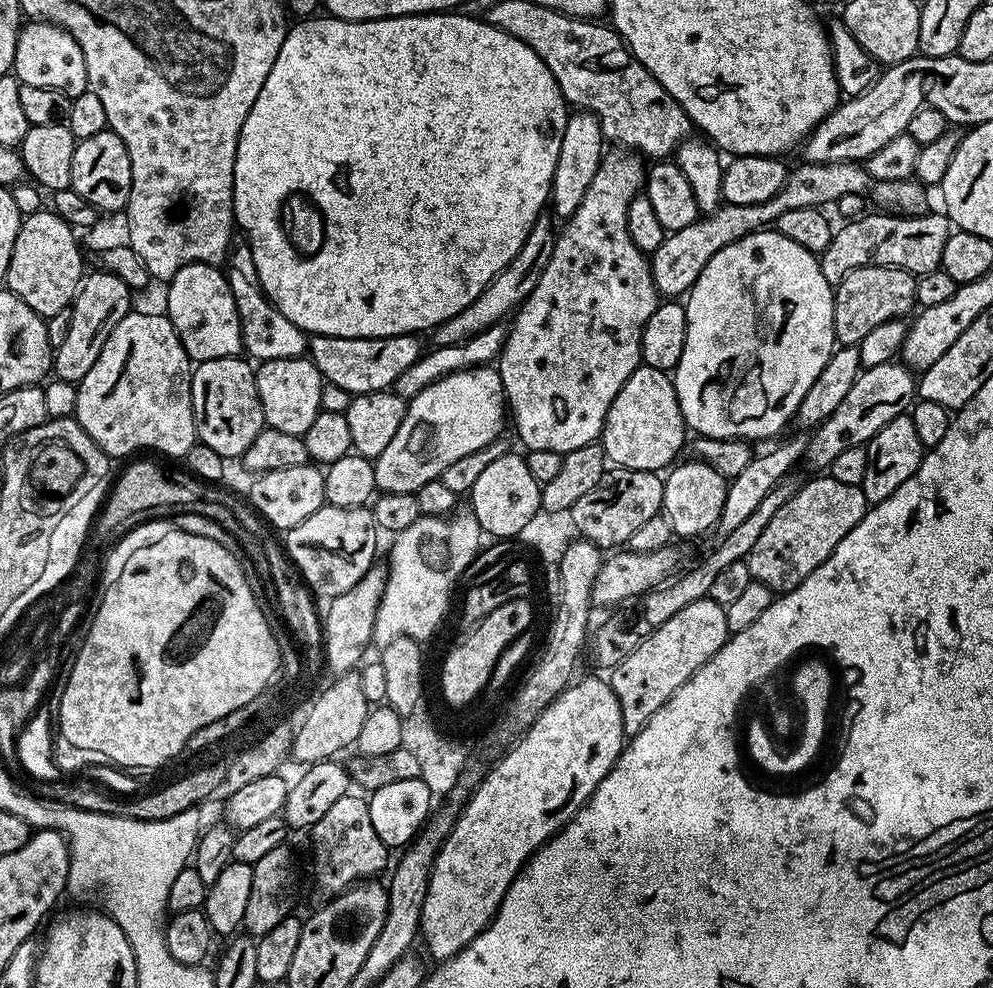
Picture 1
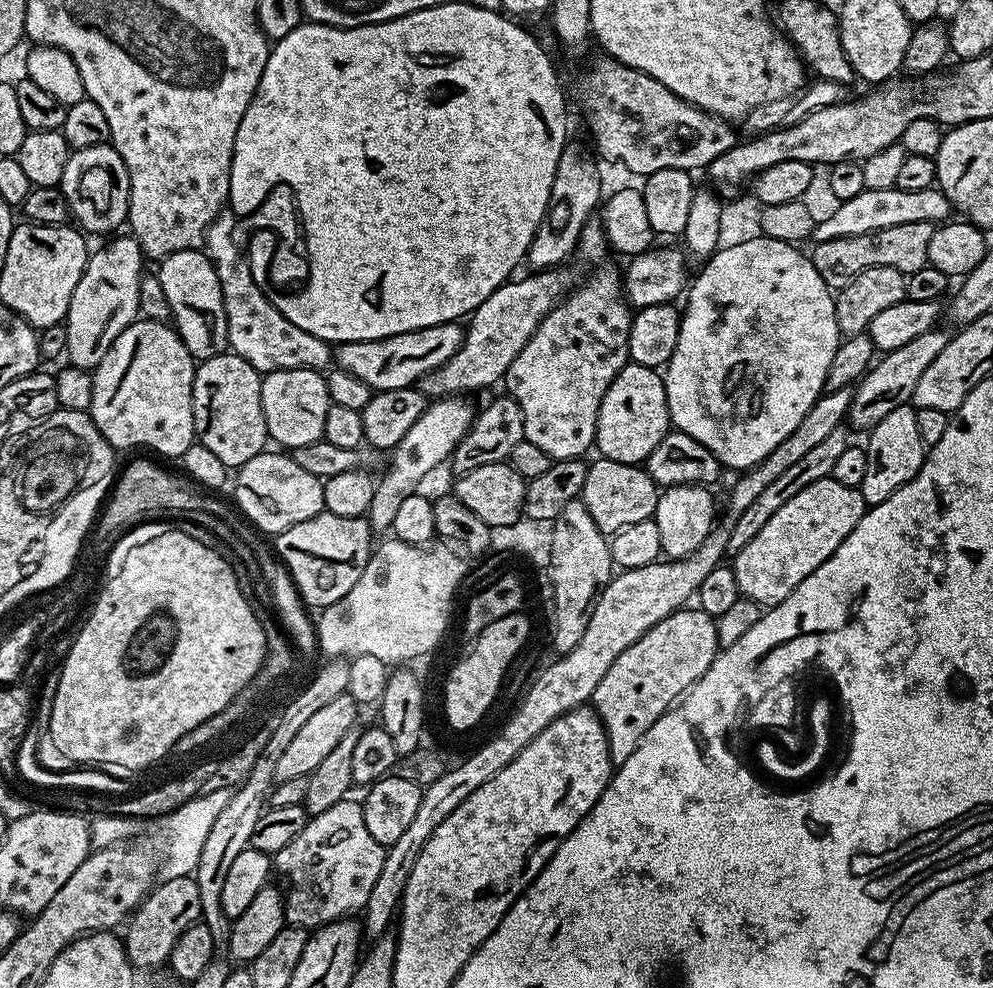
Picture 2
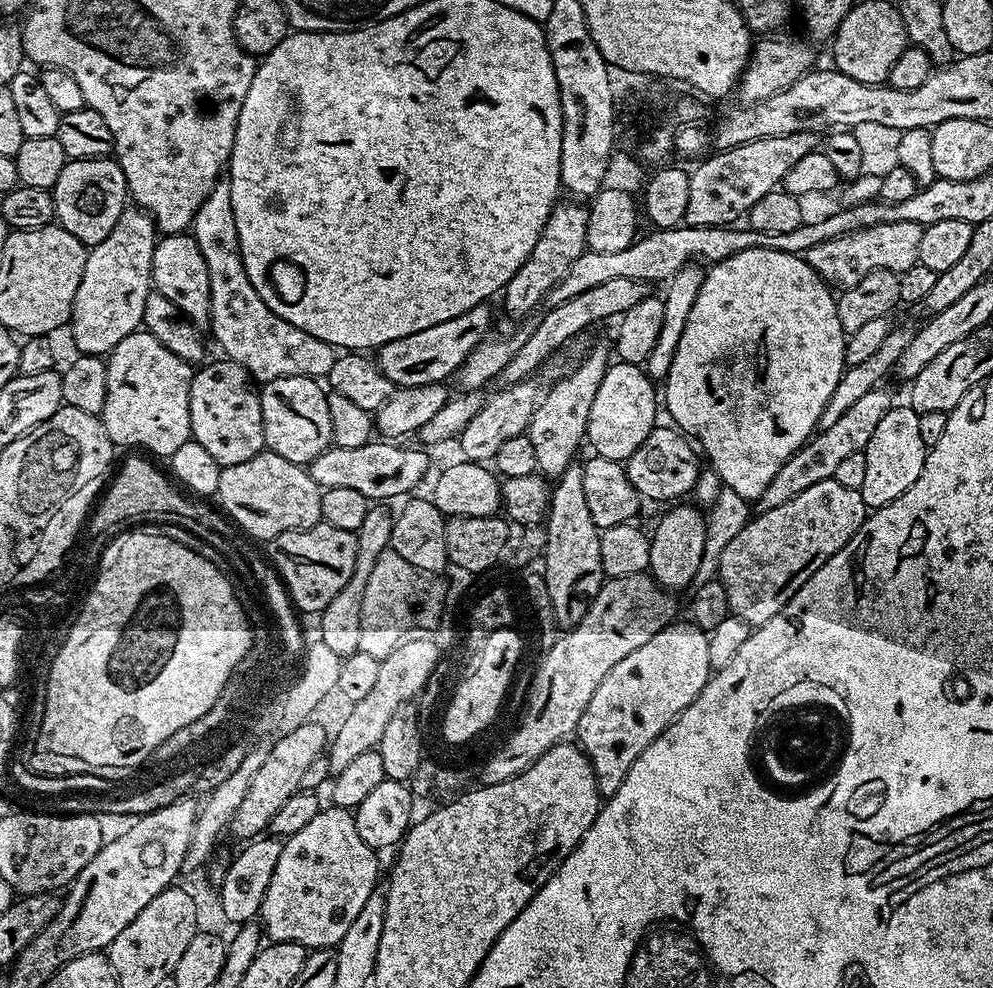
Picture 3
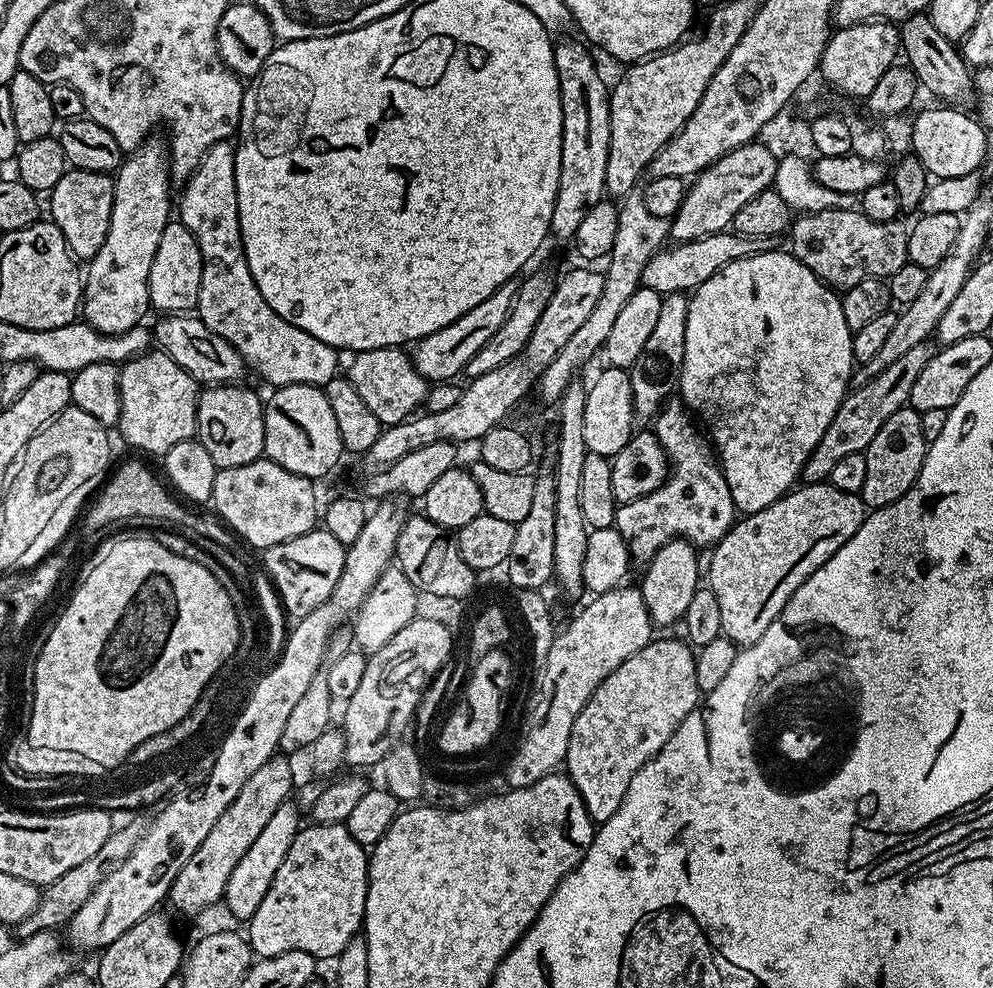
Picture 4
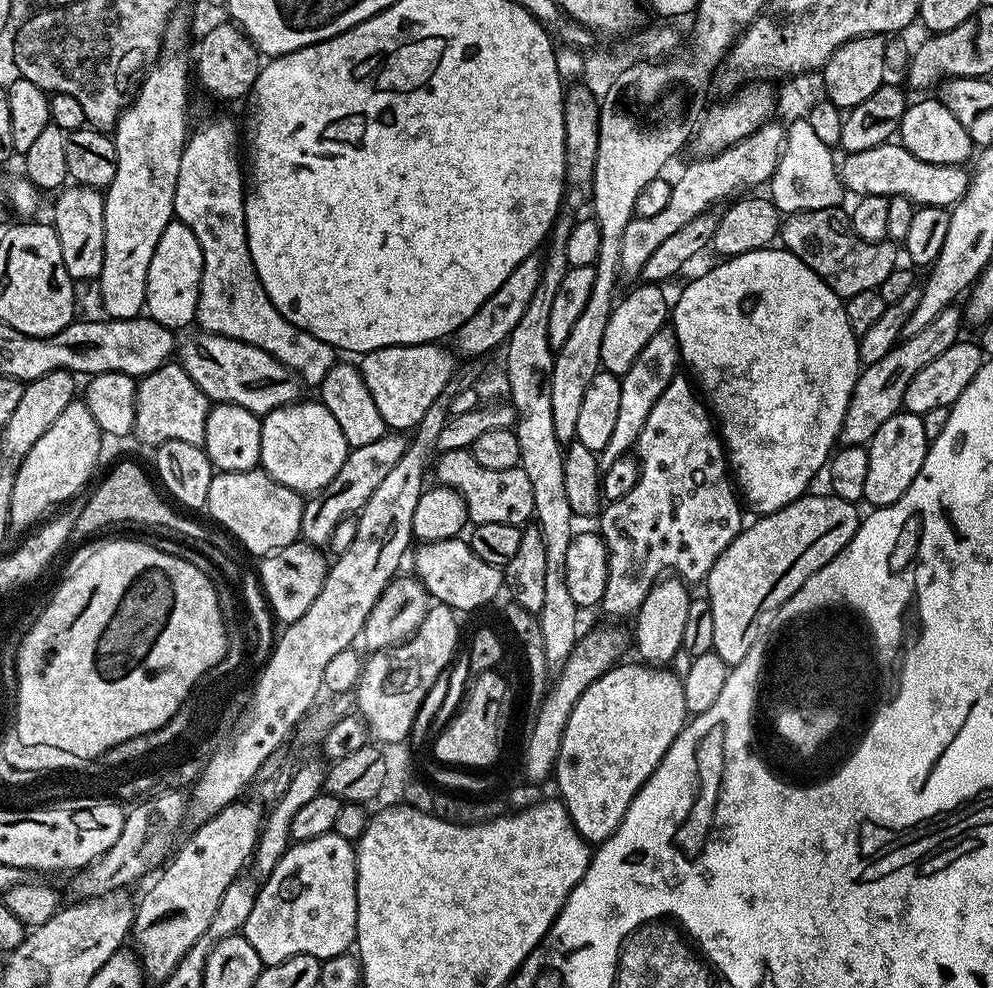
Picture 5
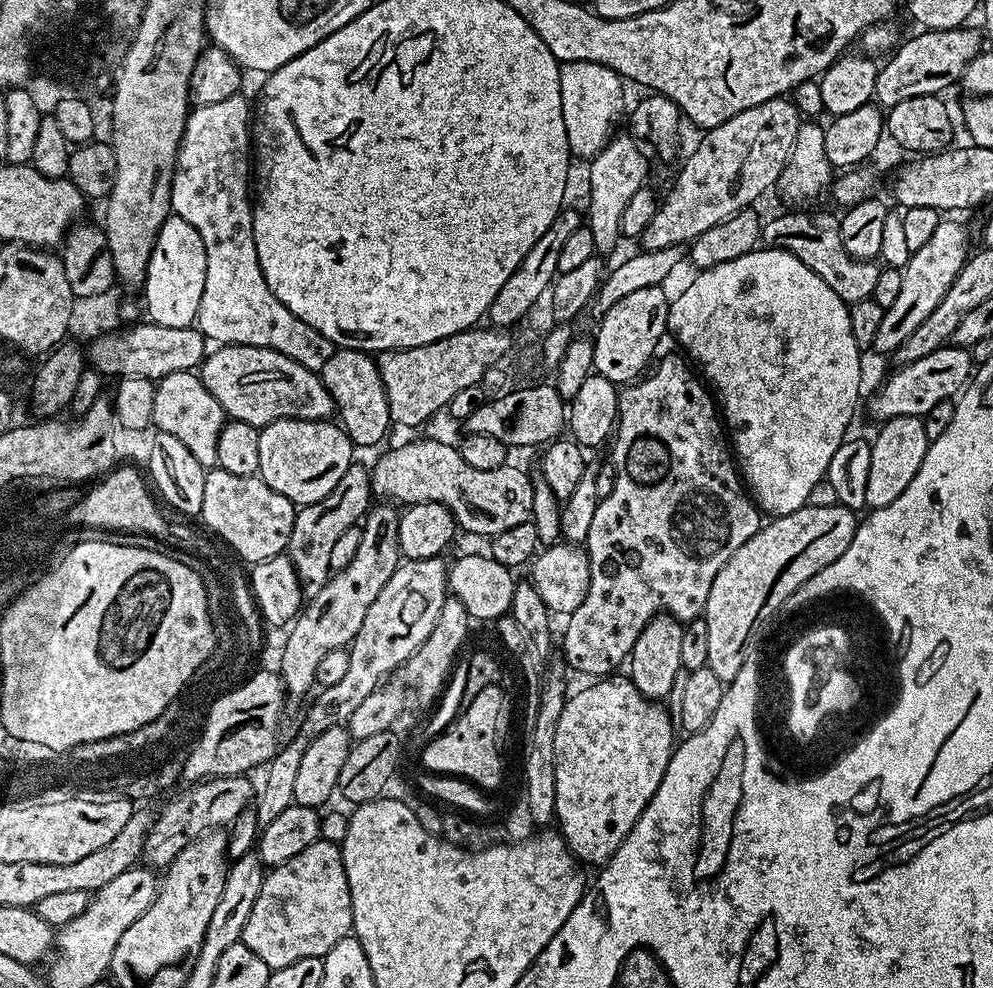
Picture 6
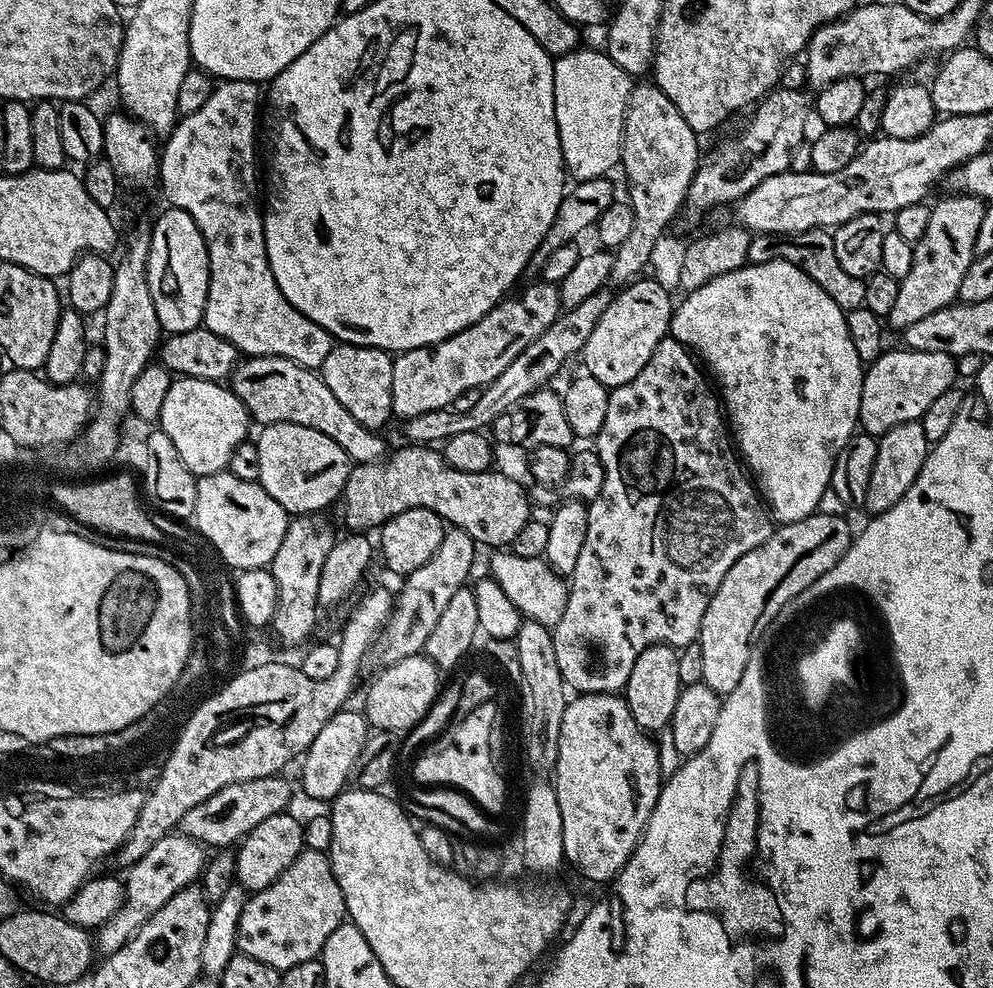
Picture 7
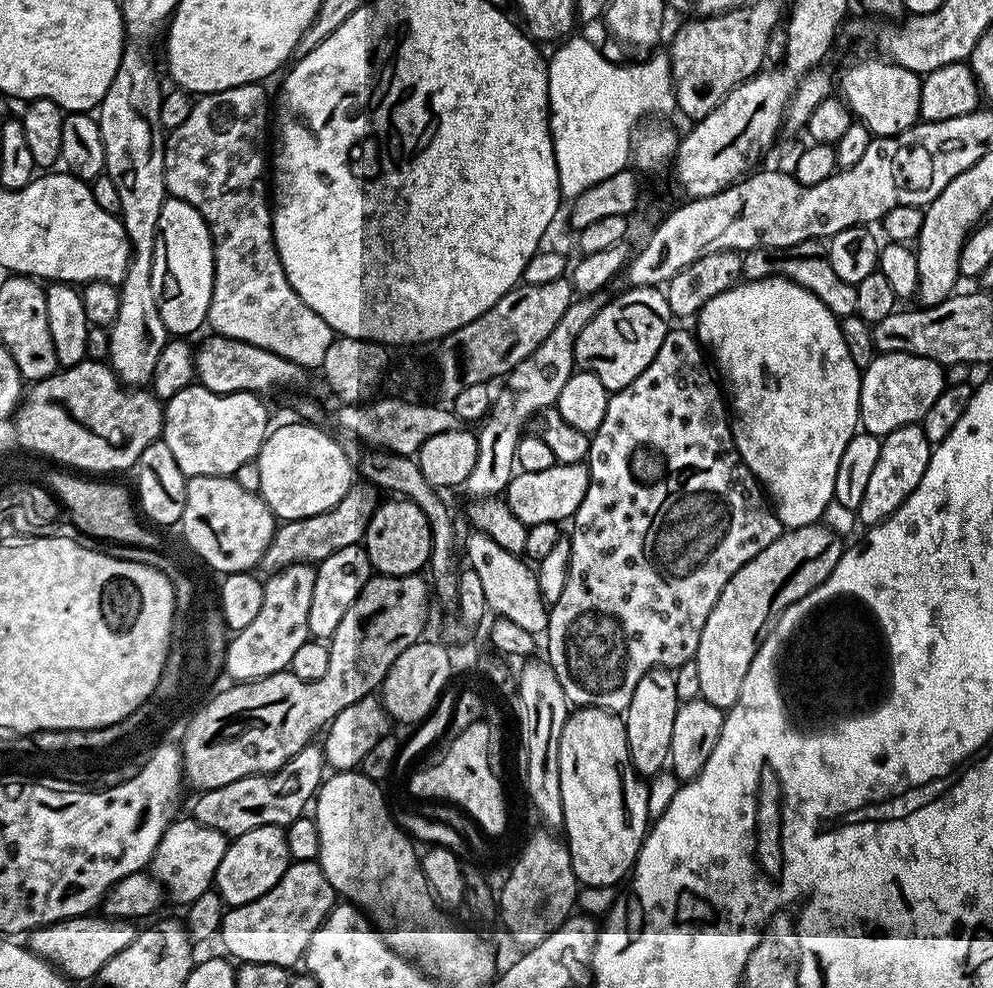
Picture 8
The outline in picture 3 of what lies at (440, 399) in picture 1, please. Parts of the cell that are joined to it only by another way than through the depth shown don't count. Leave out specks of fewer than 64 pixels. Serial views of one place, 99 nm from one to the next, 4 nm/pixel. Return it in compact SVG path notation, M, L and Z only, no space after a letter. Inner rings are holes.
M369 507L366 518L362 521L359 532L356 533L356 561L354 562L354 573L346 586L331 599L324 611L319 615L320 632L319 639L328 645L334 653L341 658L359 651L361 634L362 599L365 597L366 584L370 582L370 574L374 570L374 562L378 562L381 554L389 551L392 542L393 513L387 512L387 507Z

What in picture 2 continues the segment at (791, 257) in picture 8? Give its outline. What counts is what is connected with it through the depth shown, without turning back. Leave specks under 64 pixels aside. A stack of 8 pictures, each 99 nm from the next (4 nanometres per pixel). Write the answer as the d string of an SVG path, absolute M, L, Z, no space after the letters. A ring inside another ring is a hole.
M933 221L906 222L906 226L890 226L886 230L878 230L870 234L858 234L850 238L830 238L813 243L810 251L810 259L814 270L822 274L822 282L826 282L829 288L839 290L847 286L863 268L874 266L890 266L894 270L905 274L914 270L922 270L928 264L928 251L930 250L930 238L932 237Z

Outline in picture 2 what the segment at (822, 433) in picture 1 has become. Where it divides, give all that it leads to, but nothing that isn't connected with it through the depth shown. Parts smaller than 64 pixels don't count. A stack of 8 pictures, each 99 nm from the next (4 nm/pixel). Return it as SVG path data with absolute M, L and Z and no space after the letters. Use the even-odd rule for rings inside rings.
M932 327L906 346L901 346L893 352L883 353L860 377L852 393L852 401L846 417L847 423L853 429L856 427L870 430L878 426L878 422L882 422L882 418L886 418L890 410L898 410L898 406L911 401L914 386L918 386L918 378L922 378L926 366L930 366L930 362L934 362L934 358L938 358L938 354L942 354L942 350L946 350L948 345L949 333L939 332L939 330L939 327Z

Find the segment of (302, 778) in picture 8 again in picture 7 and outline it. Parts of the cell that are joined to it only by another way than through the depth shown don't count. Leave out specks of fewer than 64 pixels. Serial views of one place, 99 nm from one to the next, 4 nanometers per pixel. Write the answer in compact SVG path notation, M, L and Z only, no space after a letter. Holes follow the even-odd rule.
M283 775L254 778L250 782L234 782L230 786L222 786L218 794L210 794L206 802L198 802L182 818L179 831L199 844L212 848L228 848L239 845L258 822L270 818L274 814L285 811L292 800L292 784L283 780ZM232 844L232 845L231 845ZM212 847L212 848L211 848Z

